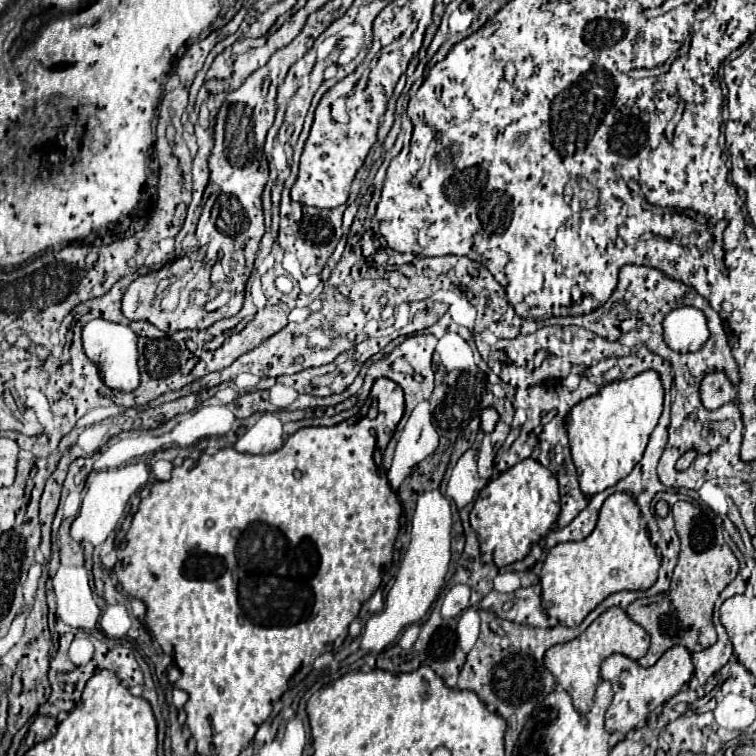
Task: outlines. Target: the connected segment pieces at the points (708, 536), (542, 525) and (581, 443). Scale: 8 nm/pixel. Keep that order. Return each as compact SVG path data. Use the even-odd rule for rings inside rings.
M676 502L672 506L672 516L676 520L676 532L682 542L680 560L674 568L670 590L658 596L634 600L626 612L640 624L652 638L650 650L638 660L640 666L652 666L656 660L672 646L682 644L690 652L700 652L716 642L716 630L712 622L712 610L720 592L738 576L740 564L732 554L730 546L724 542L722 532L716 530L714 522L702 514L692 502Z
M528 458L528 460L518 462L510 470L502 472L496 480L490 480L480 490L480 494L474 502L474 508L470 512L470 524L472 524L472 530L478 536L480 552L490 554L496 566L508 566L508 564L512 564L516 560L522 560L530 554L532 546L548 534L548 530L552 528L552 524L558 518L558 512L560 512L560 496L558 496L556 476L548 468L544 468L540 462Z
M644 370L630 380L616 380L600 392L580 400L566 418L566 429L572 448L572 460L578 470L580 490L594 496L618 480L626 478L642 460L648 438L662 414L664 388L656 370Z

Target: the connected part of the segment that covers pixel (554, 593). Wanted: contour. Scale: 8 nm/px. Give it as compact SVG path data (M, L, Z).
M614 492L612 496L604 500L600 508L600 516L598 516L598 524L588 538L580 542L556 544L548 552L542 566L542 574L540 574L542 606L548 612L548 616L558 618L566 626L578 626L586 618L586 614L590 614L606 596L614 592L622 592L622 590L646 590L656 582L658 570L660 570L660 556L656 554L656 548L650 542L650 534L640 520L642 520L640 508L636 500L632 498L632 494Z

